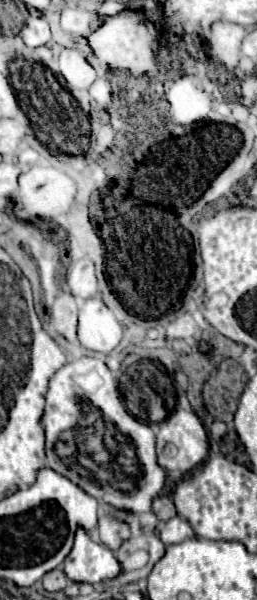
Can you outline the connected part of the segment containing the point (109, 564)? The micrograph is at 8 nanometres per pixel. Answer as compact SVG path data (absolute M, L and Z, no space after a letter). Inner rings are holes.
M79 528L75 534L75 544L63 562L63 570L73 582L103 582L119 574L119 562L109 548L101 542L93 542L89 534Z

